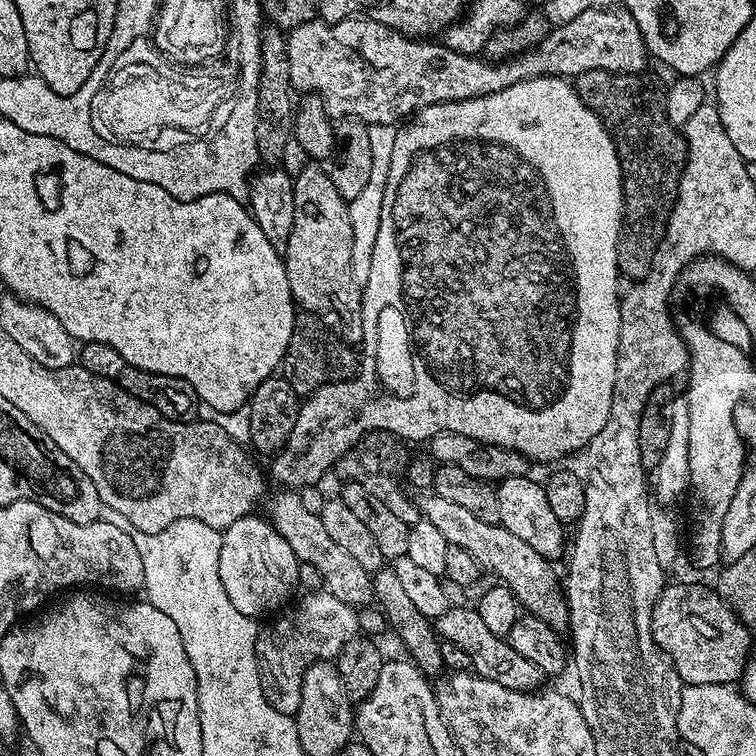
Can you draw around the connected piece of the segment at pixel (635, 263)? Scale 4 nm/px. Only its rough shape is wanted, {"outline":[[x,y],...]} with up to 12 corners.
{"outline":[[586,70],[578,98],[612,133],[640,248],[641,280],[664,237],[686,159],[648,75]]}

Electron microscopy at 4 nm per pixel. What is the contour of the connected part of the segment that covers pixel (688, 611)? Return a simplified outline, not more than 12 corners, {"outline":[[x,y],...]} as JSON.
{"outline":[[665,583],[654,642],[685,684],[735,685],[754,648],[709,585]]}

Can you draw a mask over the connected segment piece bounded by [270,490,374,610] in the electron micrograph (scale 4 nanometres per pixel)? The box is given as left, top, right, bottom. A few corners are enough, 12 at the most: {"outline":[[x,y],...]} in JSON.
{"outline":[[299,491],[278,493],[270,519],[300,563],[357,610],[372,573],[342,550]]}

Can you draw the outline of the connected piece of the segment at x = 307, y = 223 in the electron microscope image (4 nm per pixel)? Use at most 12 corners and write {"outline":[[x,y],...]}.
{"outline":[[295,173],[282,246],[293,301],[364,340],[348,203],[331,175]]}

